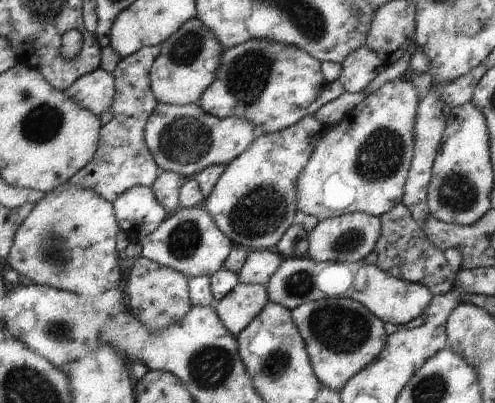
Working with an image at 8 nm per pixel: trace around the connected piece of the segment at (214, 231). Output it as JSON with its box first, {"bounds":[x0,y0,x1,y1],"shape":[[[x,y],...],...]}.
{"bounds":[140,205,234,279],"shape":[[[200,205],[178,208],[166,217],[152,234],[141,238],[140,243],[142,257],[160,266],[174,269],[189,279],[202,275],[210,277],[217,270],[222,269],[234,245]]]}

